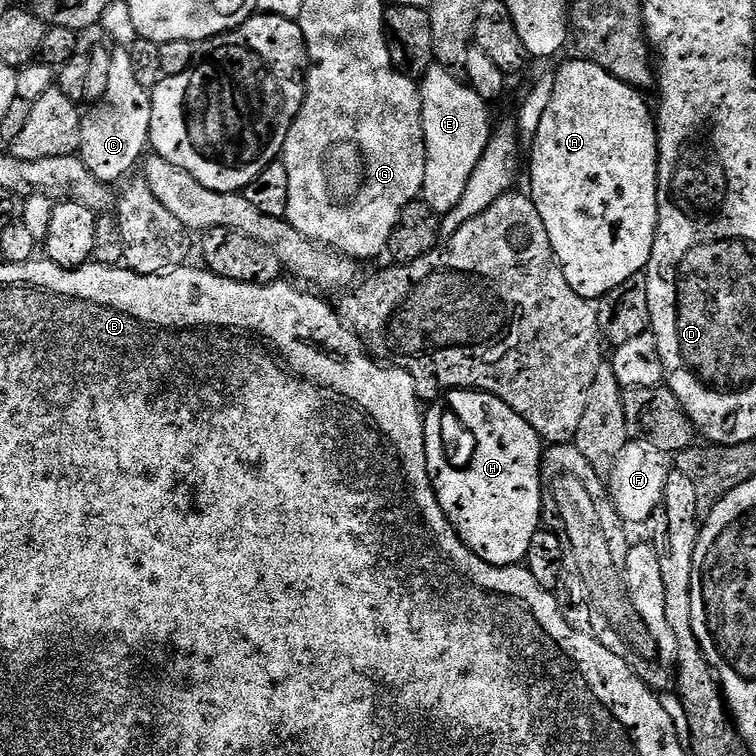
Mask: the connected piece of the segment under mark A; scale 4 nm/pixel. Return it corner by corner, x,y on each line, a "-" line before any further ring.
575,59
555,69
554,94
551,95
550,106
538,125
537,136
528,152
528,184
532,187
532,201
542,226
546,226
552,255
564,281
582,299
596,302
610,290
622,286
622,282
641,275
648,268
648,260
652,256
651,243
608,244
608,235
616,236
621,232
628,236
632,232
632,224
636,224
640,232
647,228
649,231
653,223
650,193
655,189
658,179
658,128
653,117
651,120
644,112
631,112
600,85
611,85
611,74
586,59

